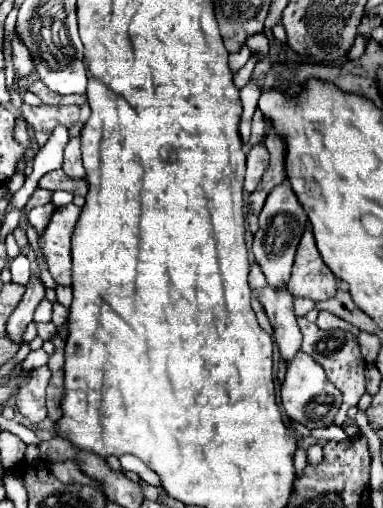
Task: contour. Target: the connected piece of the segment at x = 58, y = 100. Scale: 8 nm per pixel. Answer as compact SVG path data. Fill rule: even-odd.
M41 80L33 82L29 86L29 90L33 94L37 94L41 98L41 102L45 102L45 104L79 104L79 106L85 104L85 96L61 96L61 94L55 94Z

